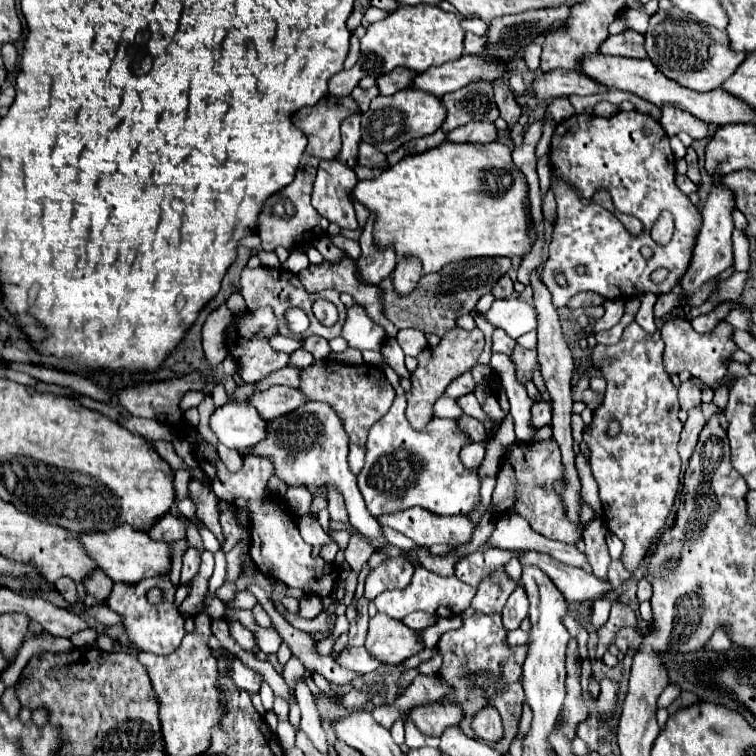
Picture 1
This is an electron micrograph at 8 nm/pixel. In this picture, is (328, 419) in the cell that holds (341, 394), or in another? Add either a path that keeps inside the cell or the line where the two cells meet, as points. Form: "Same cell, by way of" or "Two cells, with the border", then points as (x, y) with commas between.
Two cells, with the border (308, 402), (329, 403), (337, 412), (350, 439), (348, 442), (348, 464), (351, 471), (358, 476)

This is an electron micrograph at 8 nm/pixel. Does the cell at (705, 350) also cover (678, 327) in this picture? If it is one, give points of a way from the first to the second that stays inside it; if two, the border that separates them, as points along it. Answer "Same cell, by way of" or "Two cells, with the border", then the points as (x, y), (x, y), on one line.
Same cell, by way of (690, 336)

